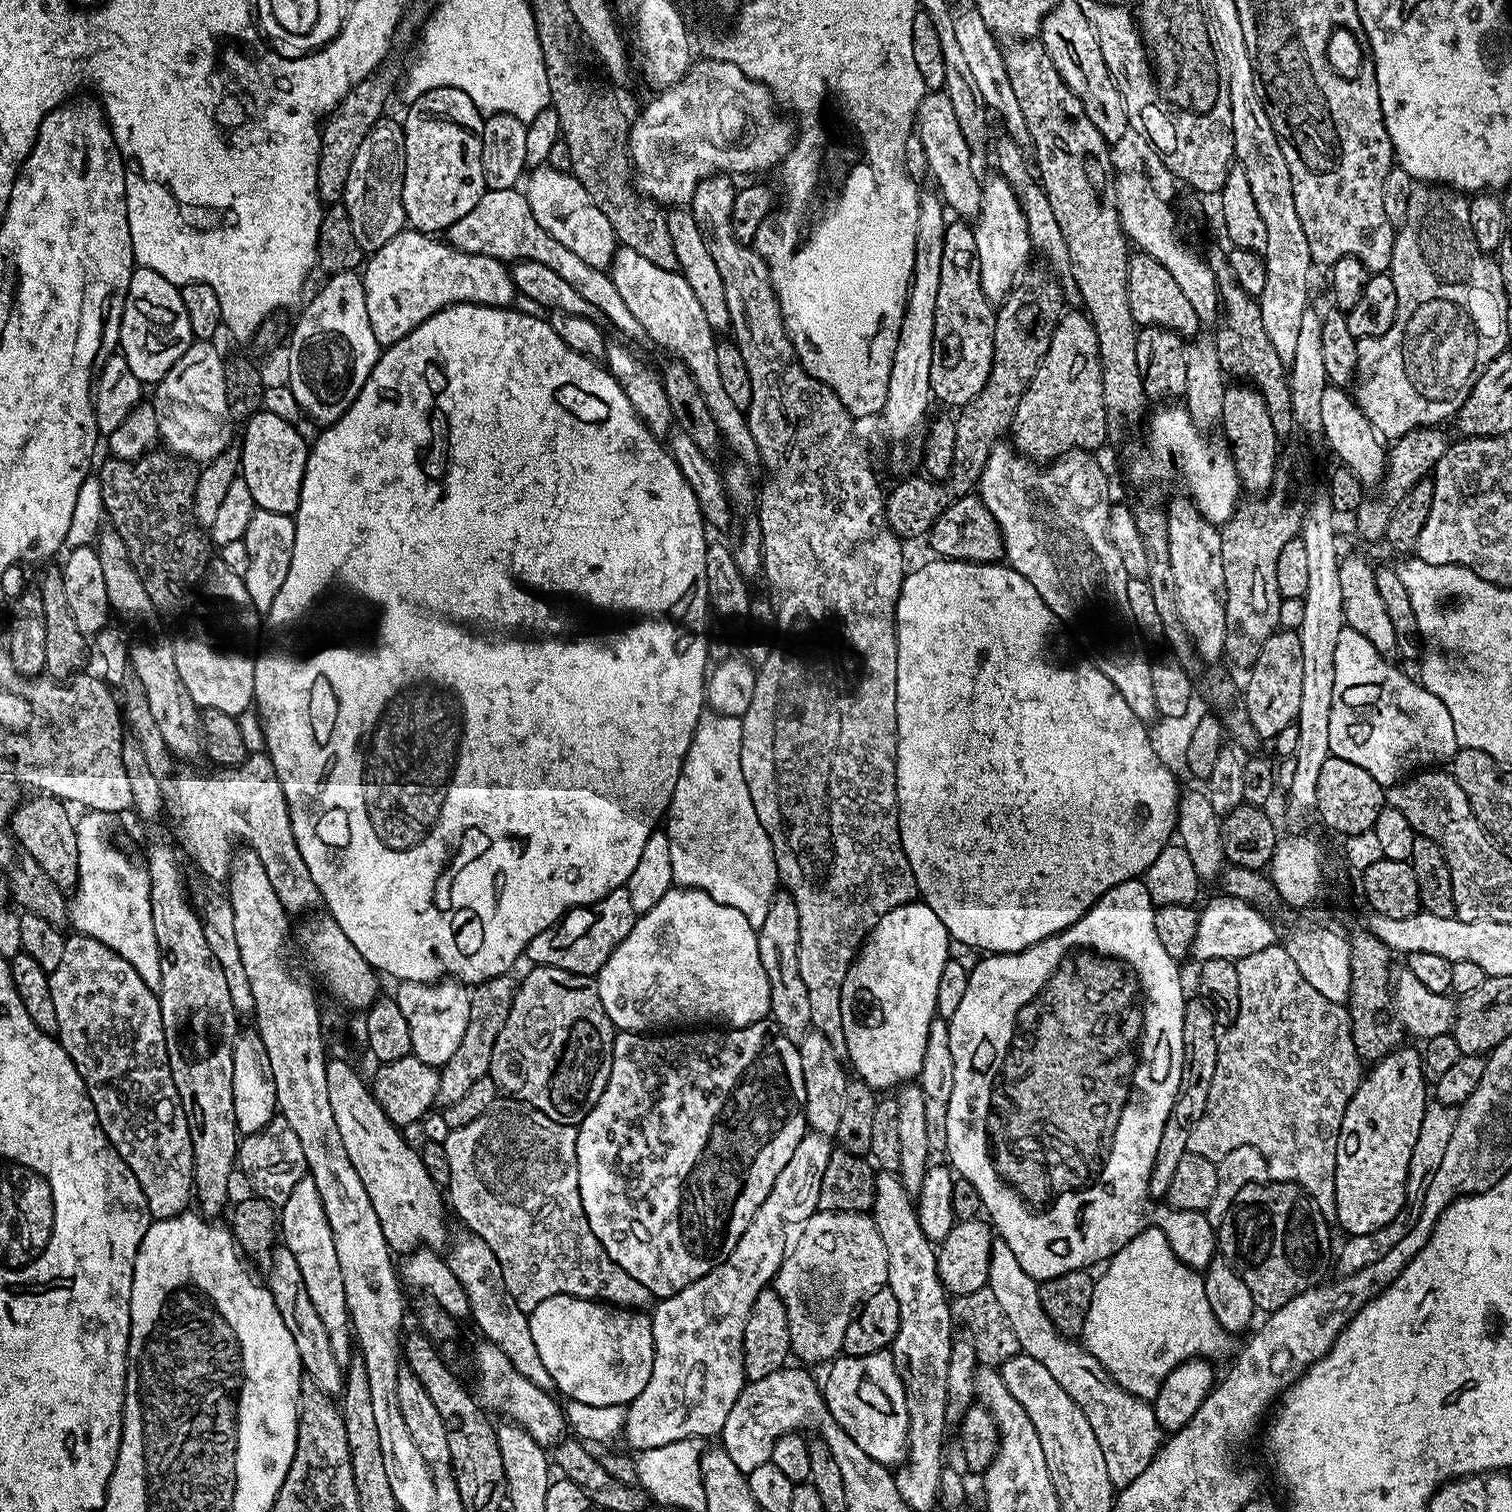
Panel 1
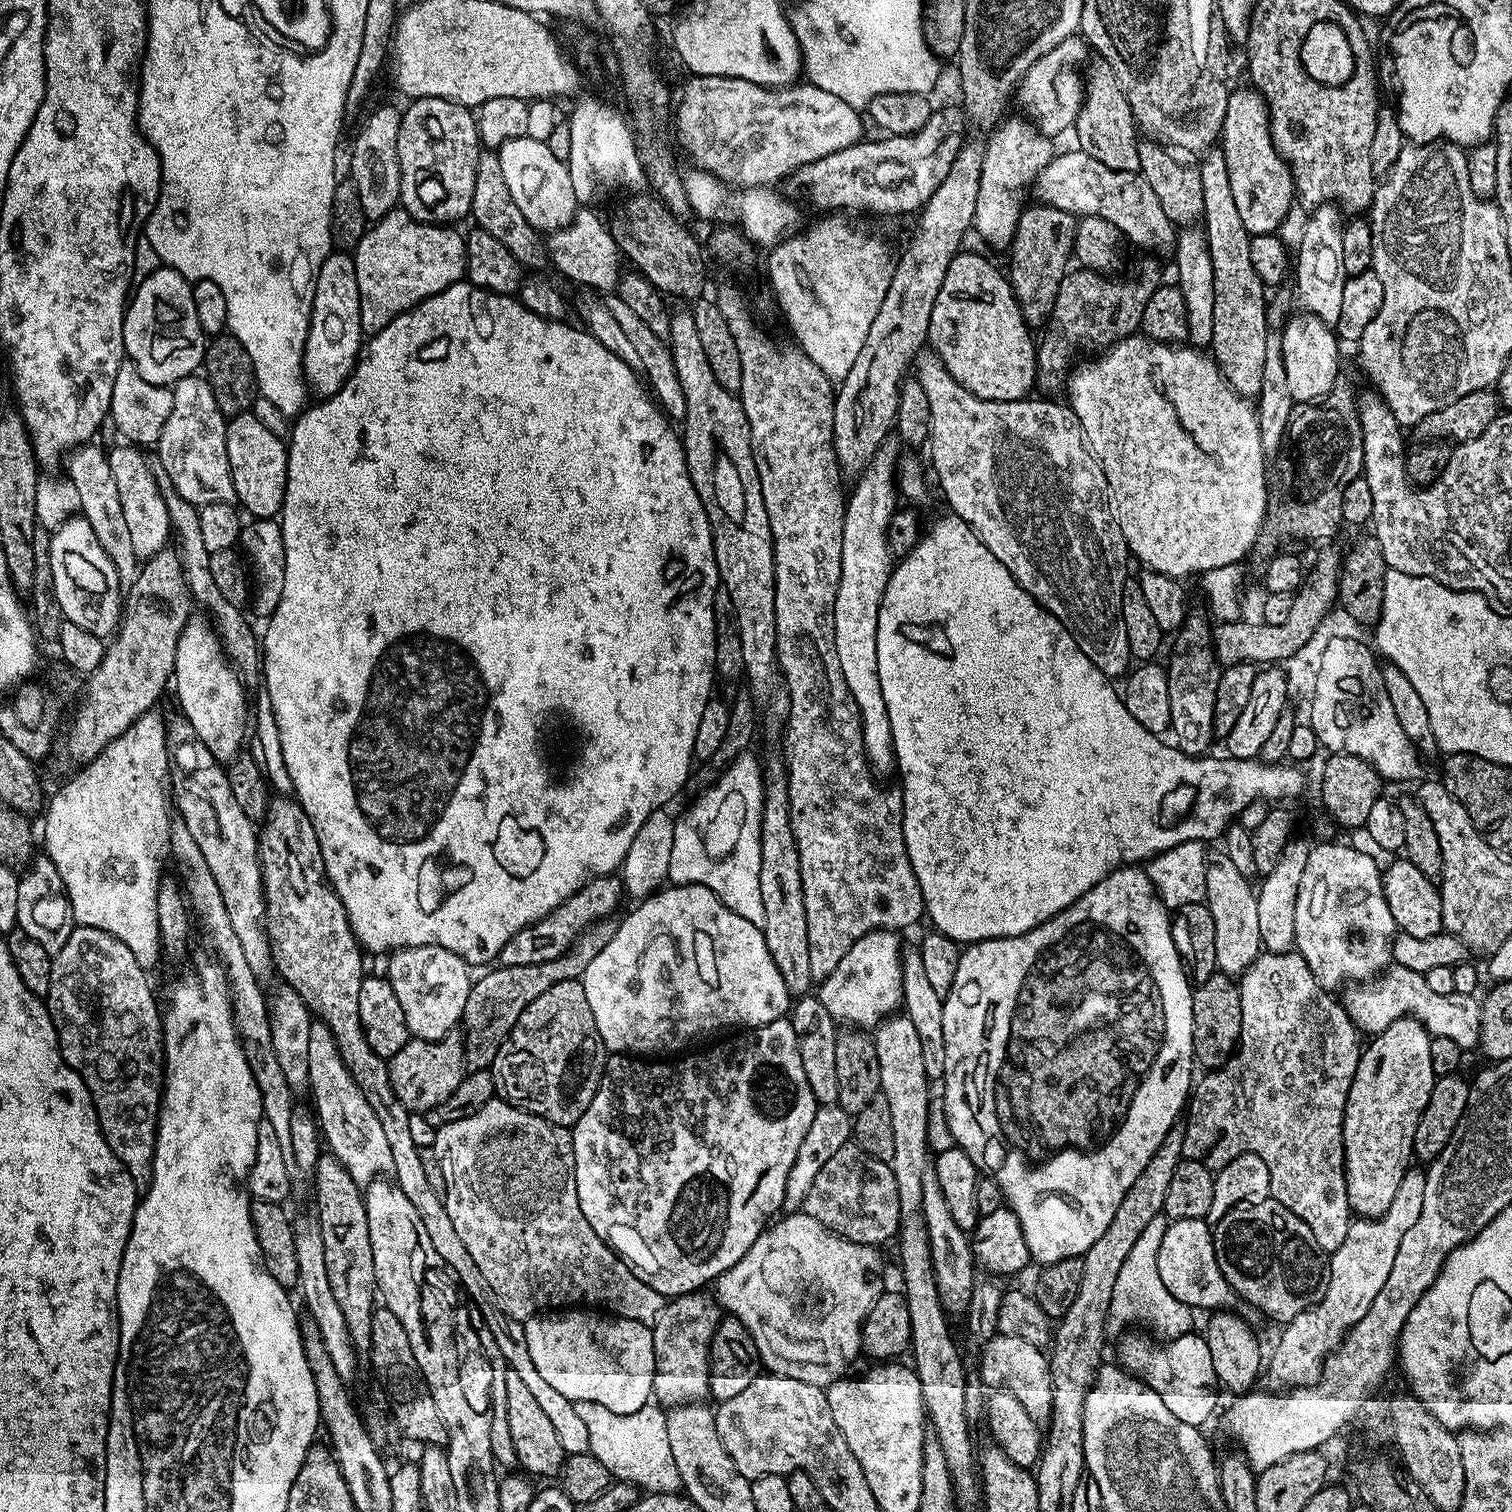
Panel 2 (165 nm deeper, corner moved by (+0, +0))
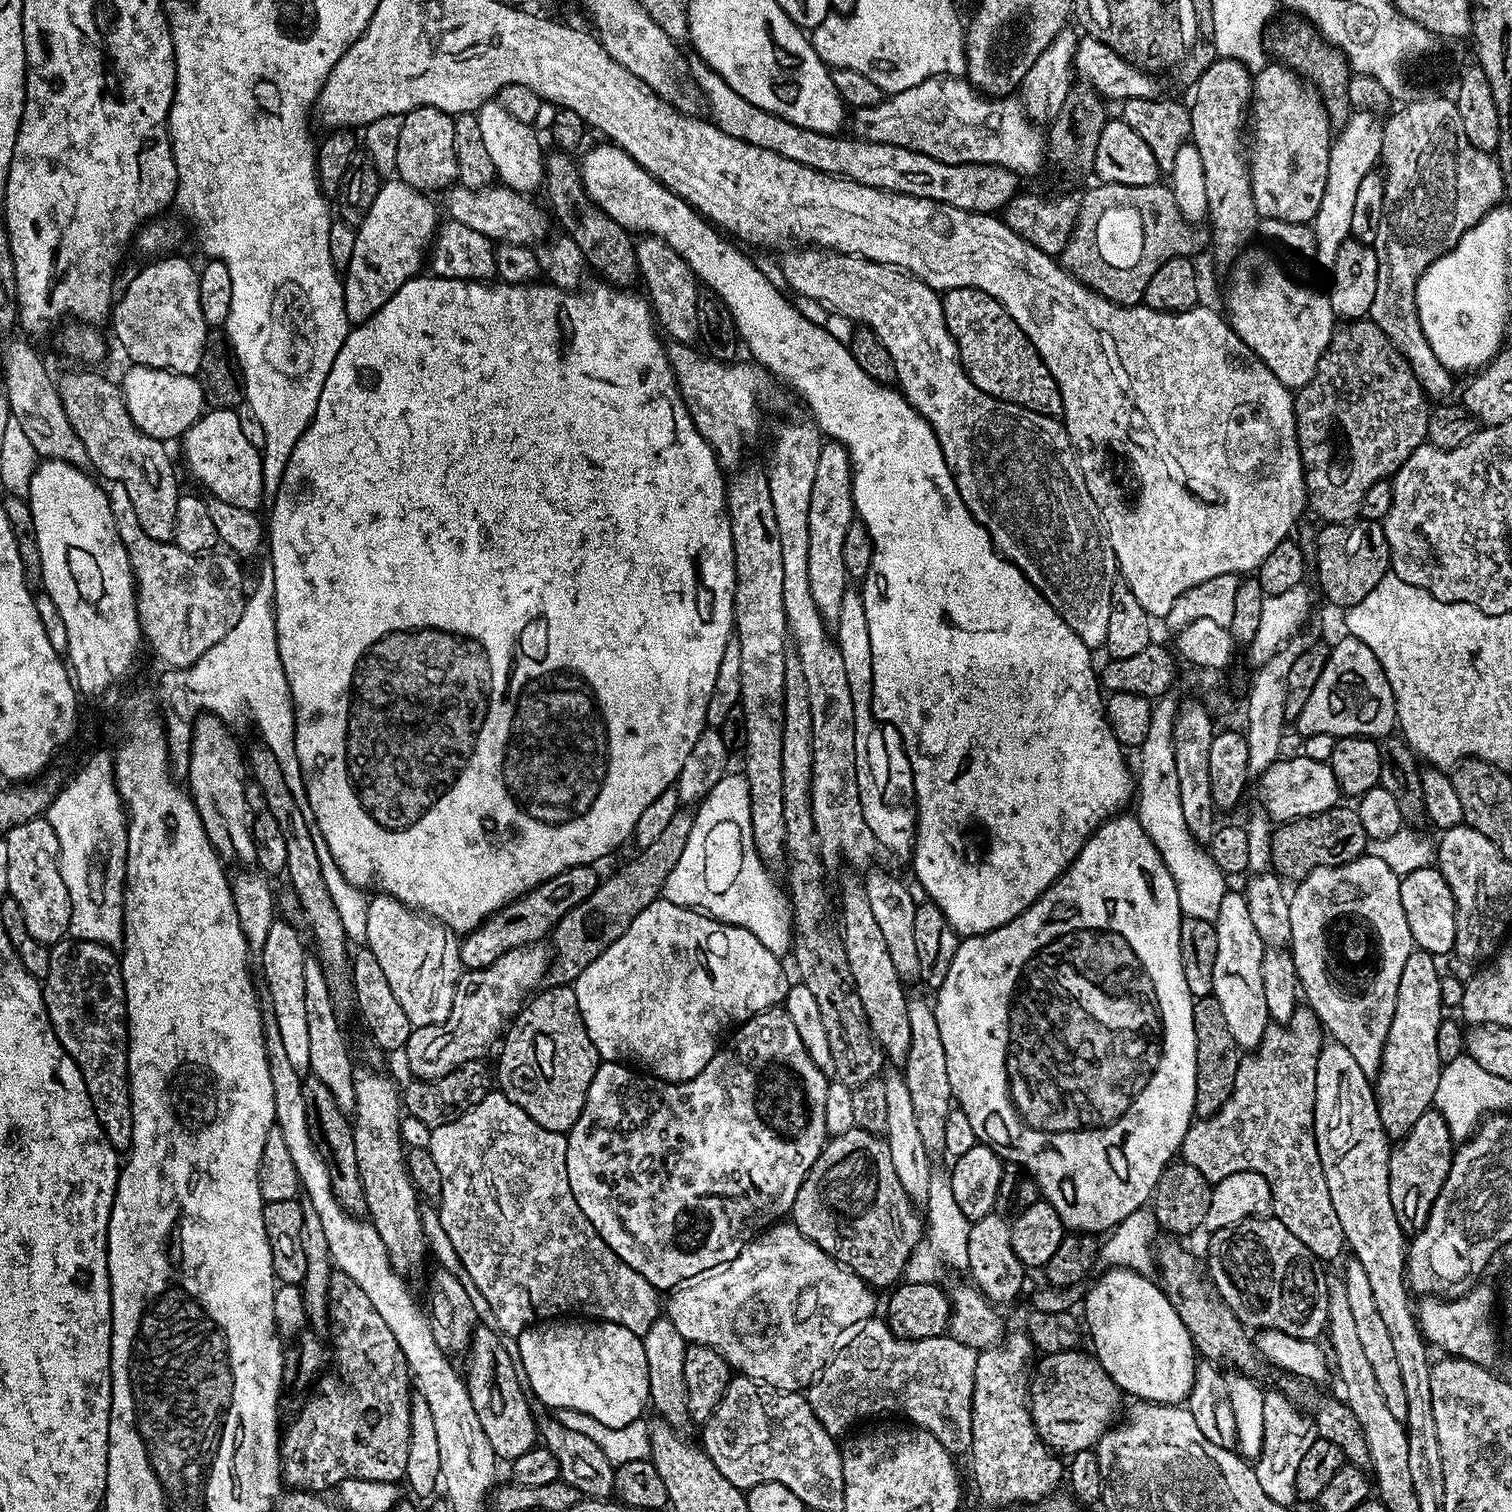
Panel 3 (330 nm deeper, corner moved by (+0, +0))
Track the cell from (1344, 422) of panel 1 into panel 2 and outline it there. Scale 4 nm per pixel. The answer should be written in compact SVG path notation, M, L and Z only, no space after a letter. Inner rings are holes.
M1293 315L1279 333L1280 349L1286 366L1286 382L1290 385L1293 401L1319 402L1338 383L1339 376L1336 375L1340 372L1341 345L1335 331L1323 324L1317 316L1299 315Z

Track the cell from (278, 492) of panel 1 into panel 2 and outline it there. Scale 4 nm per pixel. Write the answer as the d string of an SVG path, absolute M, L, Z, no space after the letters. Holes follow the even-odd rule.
M251 410L239 412L228 420L226 430L226 458L230 462L230 474L239 507L252 518L279 517L284 507L286 474L288 473L288 449L281 437L270 434Z

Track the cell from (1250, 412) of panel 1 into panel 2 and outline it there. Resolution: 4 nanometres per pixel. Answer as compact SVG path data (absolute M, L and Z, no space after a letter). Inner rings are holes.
M1213 146L1199 160L1204 207L1202 231L1208 240L1210 266L1214 266L1214 334L1210 356L1230 388L1242 397L1255 398L1262 390L1262 370L1266 366L1266 346L1270 335L1266 296L1264 300L1266 289L1250 263L1252 237L1246 226L1242 226L1234 194L1230 191L1224 151Z

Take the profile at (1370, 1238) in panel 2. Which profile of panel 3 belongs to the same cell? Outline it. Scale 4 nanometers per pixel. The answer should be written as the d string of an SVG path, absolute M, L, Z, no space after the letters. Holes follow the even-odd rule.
M1265 1391L1262 1402L1262 1450L1255 1457L1254 1467L1258 1474L1258 1482L1263 1492L1274 1502L1289 1506L1297 1503L1296 1479L1298 1478L1298 1465L1310 1450L1310 1446L1318 1439L1314 1424L1296 1409L1297 1405L1284 1395L1283 1391Z

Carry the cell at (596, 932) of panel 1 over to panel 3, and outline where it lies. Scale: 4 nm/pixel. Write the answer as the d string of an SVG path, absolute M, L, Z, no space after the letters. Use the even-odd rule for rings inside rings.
M579 864L573 868L568 868L562 874L558 874L554 878L542 882L537 888L531 888L524 896L512 900L505 908L499 908L493 916L482 921L473 932L467 933L460 940L461 965L465 969L485 968L493 964L498 958L502 958L502 954L506 954L510 950L527 948L529 944L541 943L551 933L561 918L570 910L577 908L582 902L586 902L586 898L590 898L590 894L594 894L594 890L598 887L602 879L601 873L596 873L596 870L595 867L586 864Z

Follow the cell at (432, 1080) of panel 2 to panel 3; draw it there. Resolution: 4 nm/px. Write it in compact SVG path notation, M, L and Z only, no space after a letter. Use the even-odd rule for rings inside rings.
M539 943L515 948L502 954L502 958L490 966L461 971L446 1022L413 1028L402 1049L411 1075L417 1080L437 1080L466 1062L484 1060L492 1043L496 1039L497 1043L505 1035L506 1022L511 1021L533 995L535 984L547 977L553 953L544 947Z

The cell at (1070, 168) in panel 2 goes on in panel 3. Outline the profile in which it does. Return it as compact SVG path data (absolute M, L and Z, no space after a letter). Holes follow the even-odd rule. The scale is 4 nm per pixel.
M699 58L691 61L690 76L702 93L703 103L708 103L708 108L712 111L711 119L717 128L730 134L730 138L750 142L762 150L774 150L774 154L782 154L782 158L790 158L790 162L802 162L802 166L810 166L819 172L840 176L843 180L853 180L862 186L883 192L926 198L967 212L999 213L1018 194L1017 173L1011 172L1009 168L999 168L996 164L938 162L938 158L930 158L902 146L886 146L882 142L861 140L851 135L848 137L845 134L806 130L734 94L734 90L726 86L723 78Z

